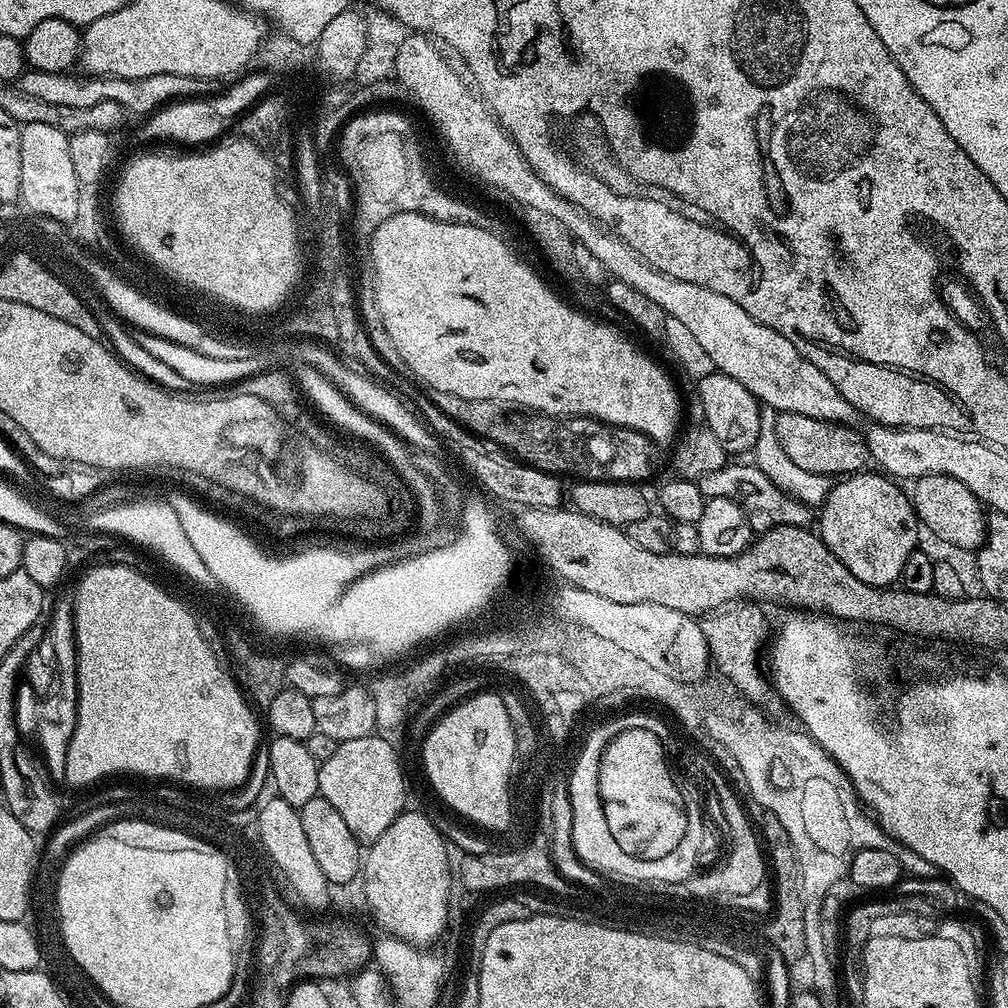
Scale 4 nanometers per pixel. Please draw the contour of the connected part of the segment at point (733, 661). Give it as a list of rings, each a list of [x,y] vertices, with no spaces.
[[[748,602],[726,604],[723,608],[705,615],[700,620],[700,629],[706,638],[708,651],[720,675],[732,683],[757,708],[762,710],[762,702],[766,702],[772,714],[772,706],[782,706],[782,702],[774,702],[776,693],[762,667],[762,652],[761,656],[759,652],[760,643],[764,639],[764,643],[769,639],[770,628],[768,632],[767,618],[756,616],[752,608],[755,607]]]

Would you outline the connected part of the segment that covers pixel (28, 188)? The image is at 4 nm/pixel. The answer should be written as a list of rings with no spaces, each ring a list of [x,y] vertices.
[[[30,122],[20,130],[20,149],[22,150],[22,186],[20,187],[21,205],[29,208],[33,217],[54,219],[68,226],[78,214],[78,198],[82,185],[70,159],[69,133],[54,130],[42,122]]]

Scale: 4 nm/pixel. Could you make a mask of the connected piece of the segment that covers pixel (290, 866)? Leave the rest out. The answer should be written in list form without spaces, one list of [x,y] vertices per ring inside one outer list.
[[[271,798],[260,808],[260,817],[256,824],[260,827],[260,844],[264,852],[284,871],[286,879],[292,883],[296,896],[308,908],[329,907],[327,888],[329,886],[326,874],[318,866],[314,859],[314,853],[310,851],[310,845],[306,842],[306,833],[302,831],[302,818],[297,808],[290,806],[290,802],[279,798]]]

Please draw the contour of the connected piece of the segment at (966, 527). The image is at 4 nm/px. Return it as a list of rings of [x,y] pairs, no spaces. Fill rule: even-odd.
[[[942,474],[921,476],[915,481],[913,488],[916,489],[911,489],[910,499],[919,523],[930,526],[934,534],[938,534],[943,541],[952,542],[964,549],[979,549],[986,535],[986,509],[973,492],[966,490],[966,486],[958,482],[958,478]]]

